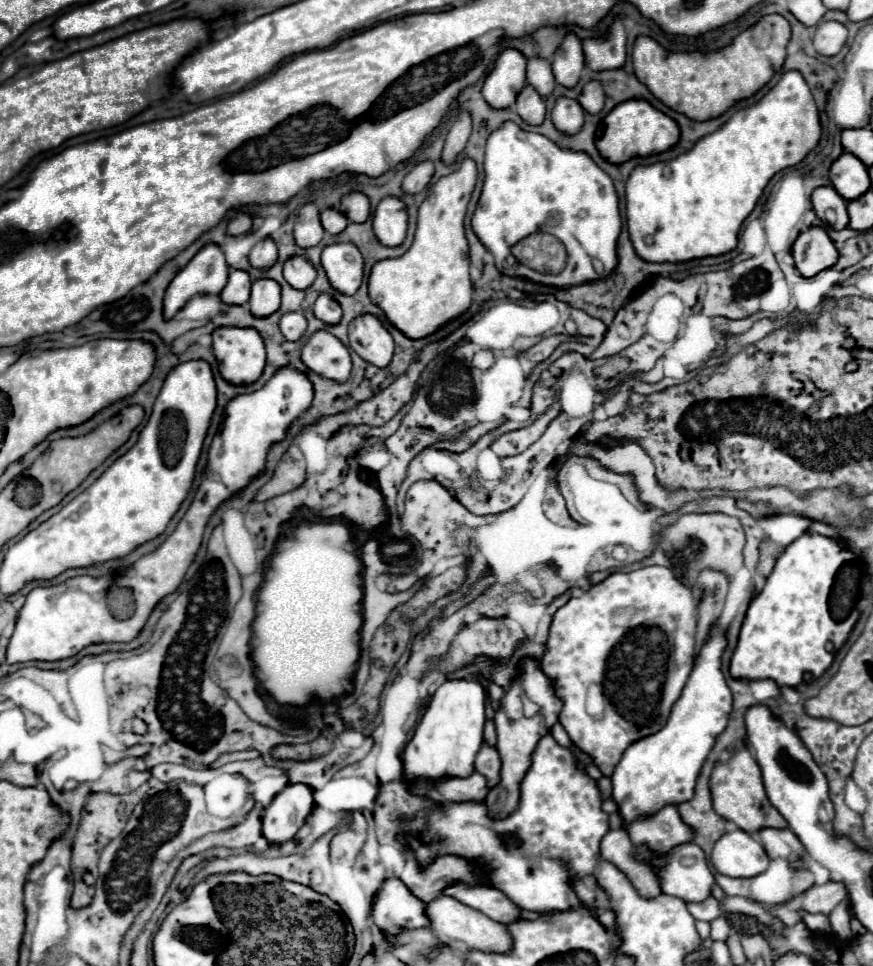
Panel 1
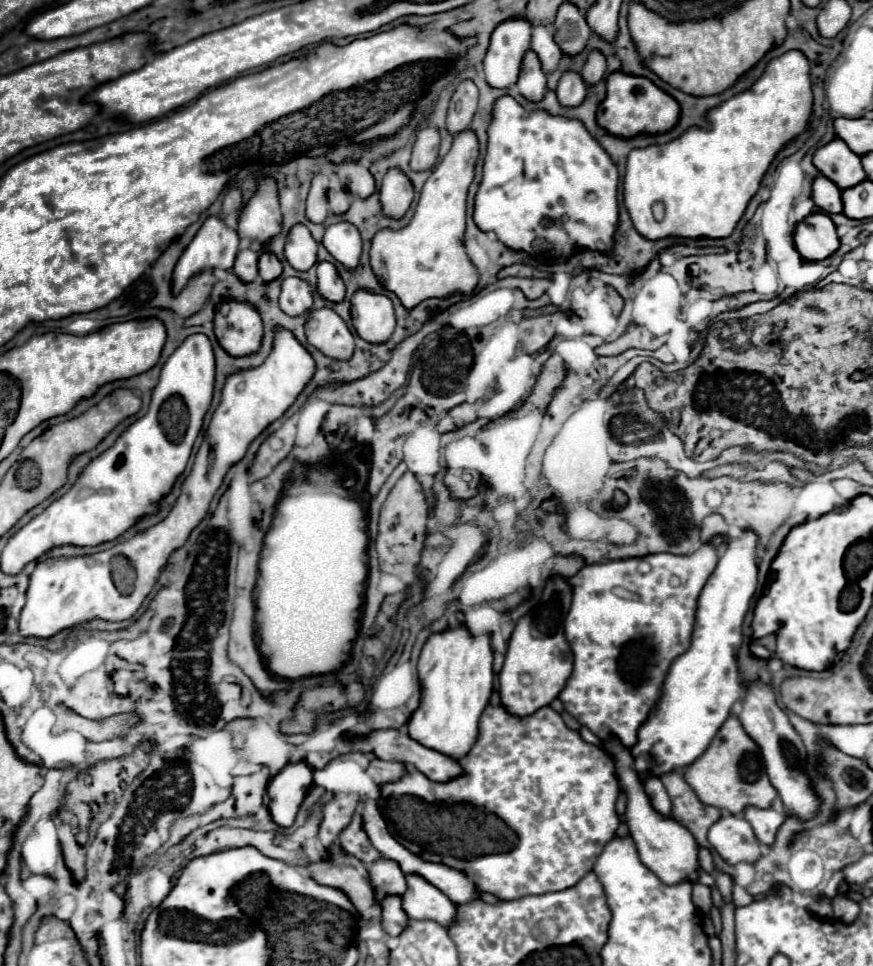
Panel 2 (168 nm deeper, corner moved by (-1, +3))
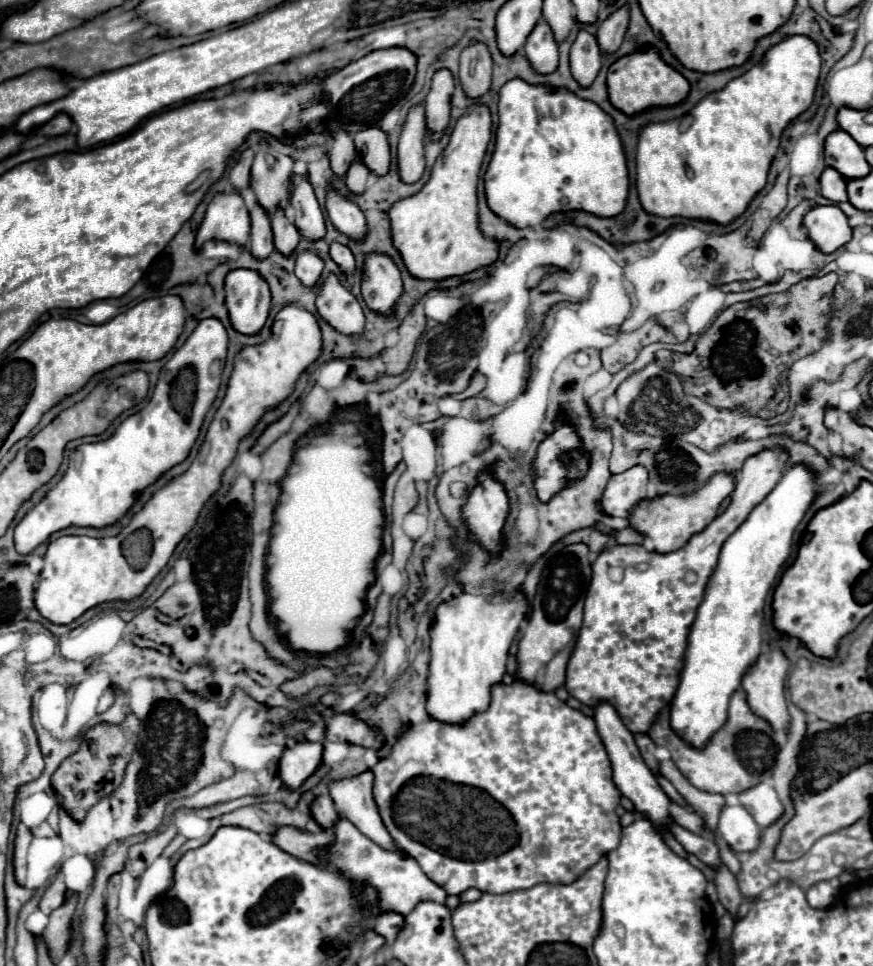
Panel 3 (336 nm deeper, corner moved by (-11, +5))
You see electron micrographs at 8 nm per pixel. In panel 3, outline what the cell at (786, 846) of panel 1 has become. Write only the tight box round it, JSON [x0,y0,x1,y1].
[737,782,783,828]

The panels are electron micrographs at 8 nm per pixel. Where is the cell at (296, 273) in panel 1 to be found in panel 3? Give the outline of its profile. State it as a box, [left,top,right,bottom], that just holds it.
[289,172,325,240]

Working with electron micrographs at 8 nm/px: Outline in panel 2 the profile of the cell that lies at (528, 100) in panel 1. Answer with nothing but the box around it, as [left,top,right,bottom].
[517,50,547,102]

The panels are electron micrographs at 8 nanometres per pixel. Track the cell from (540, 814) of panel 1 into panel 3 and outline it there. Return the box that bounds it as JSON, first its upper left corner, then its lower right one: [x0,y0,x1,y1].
[373,680,621,896]

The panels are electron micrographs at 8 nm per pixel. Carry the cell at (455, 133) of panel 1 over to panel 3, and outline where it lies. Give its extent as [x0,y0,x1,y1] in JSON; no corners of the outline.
[459,42,491,98]

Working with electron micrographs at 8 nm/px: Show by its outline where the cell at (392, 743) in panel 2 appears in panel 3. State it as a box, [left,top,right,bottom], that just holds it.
[325,712,383,750]

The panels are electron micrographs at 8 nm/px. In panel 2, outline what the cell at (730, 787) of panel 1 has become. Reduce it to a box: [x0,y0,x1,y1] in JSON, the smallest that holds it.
[683,716,777,816]

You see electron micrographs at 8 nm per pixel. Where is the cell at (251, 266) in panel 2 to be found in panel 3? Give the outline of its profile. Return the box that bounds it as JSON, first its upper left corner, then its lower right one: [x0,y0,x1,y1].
[249,204,273,258]

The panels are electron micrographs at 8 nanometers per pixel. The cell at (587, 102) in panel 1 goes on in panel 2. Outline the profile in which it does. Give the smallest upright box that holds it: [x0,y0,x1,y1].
[581,50,605,86]

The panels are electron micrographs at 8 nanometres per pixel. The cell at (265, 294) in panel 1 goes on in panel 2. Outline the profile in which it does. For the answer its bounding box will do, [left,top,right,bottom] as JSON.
[259,252,281,282]

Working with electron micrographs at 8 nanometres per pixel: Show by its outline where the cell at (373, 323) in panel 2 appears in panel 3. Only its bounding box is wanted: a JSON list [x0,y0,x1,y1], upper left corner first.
[361,252,403,314]

